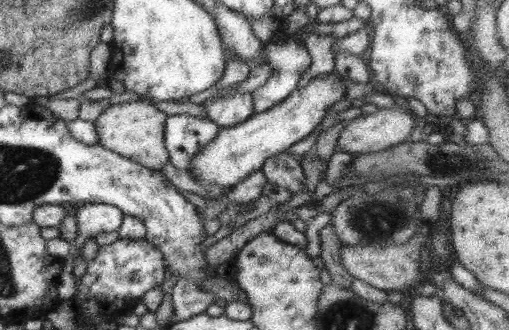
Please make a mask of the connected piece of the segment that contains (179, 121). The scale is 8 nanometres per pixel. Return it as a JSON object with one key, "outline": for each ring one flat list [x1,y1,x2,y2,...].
{"outline":[[186,113,169,115,164,126,164,142,169,163,181,170,188,170,190,160,221,130,209,117]]}

